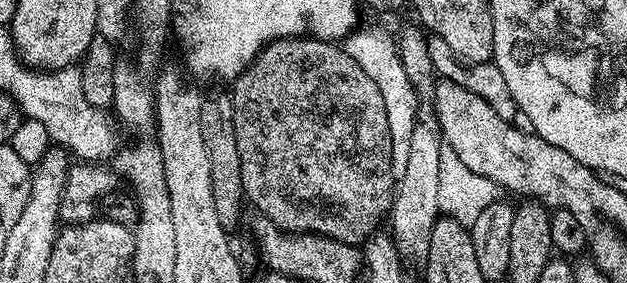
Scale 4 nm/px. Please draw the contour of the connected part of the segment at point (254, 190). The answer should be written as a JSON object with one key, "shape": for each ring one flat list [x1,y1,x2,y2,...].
{"shape":[[310,37,278,39,259,50,258,57,233,80,229,94,233,101,236,120,251,119,247,124,237,126,237,149,241,156,241,181,246,202,251,203,260,214,273,221,283,231,327,235,339,243,366,244,376,234,379,222,388,218,391,210,391,196,395,194,397,177,391,172,391,126,385,113,385,101,377,85,368,74,353,61,338,42]]}

